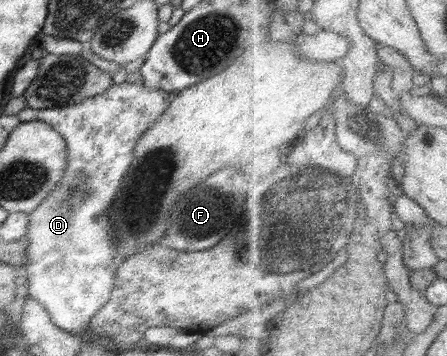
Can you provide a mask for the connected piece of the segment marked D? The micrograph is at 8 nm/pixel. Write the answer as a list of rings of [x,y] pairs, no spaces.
[[[143,81],[123,82],[122,84],[113,84],[108,90],[105,90],[101,95],[97,94],[92,98],[85,98],[82,102],[78,104],[73,104],[72,106],[64,106],[58,108],[42,108],[35,109],[26,107],[21,110],[17,117],[21,122],[33,122],[41,121],[45,124],[50,125],[54,128],[62,139],[64,140],[68,152],[68,165],[64,169],[64,176],[61,178],[56,188],[52,190],[52,193],[48,197],[44,198],[44,201],[29,213],[29,225],[25,236],[27,247],[25,250],[24,265],[20,268],[20,275],[24,276],[28,280],[28,294],[30,298],[37,300],[46,310],[50,313],[51,321],[62,330],[73,335],[79,335],[81,337],[89,336],[89,328],[92,318],[94,315],[111,299],[111,290],[116,278],[116,270],[118,270],[118,260],[114,257],[115,248],[115,238],[113,238],[113,230],[108,230],[108,216],[106,216],[106,210],[110,206],[110,200],[114,198],[114,194],[118,192],[120,188],[120,180],[125,175],[126,170],[130,168],[130,164],[134,162],[134,148],[138,144],[138,140],[141,140],[141,136],[148,132],[148,128],[152,128],[152,124],[155,124],[158,117],[165,112],[166,108],[172,100],[173,94],[166,92],[165,90],[160,90],[159,88],[148,88]]]

